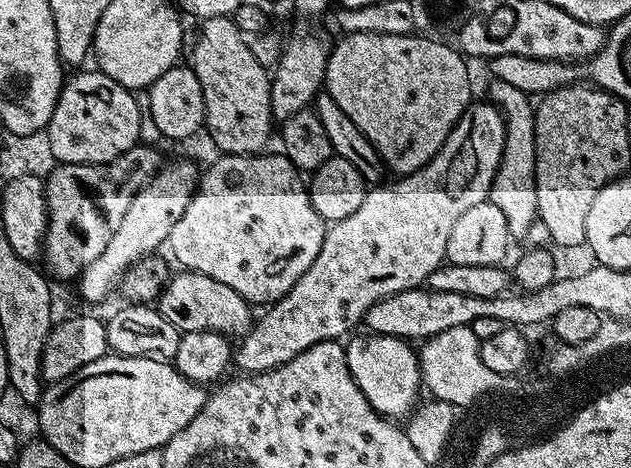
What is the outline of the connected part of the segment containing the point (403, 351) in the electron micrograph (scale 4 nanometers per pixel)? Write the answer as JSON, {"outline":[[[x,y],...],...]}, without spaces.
{"outline":[[[364,335],[345,345],[347,367],[367,403],[376,413],[390,419],[408,418],[418,404],[417,392],[422,392],[419,353],[410,342],[394,337]]]}

